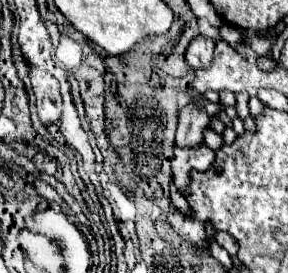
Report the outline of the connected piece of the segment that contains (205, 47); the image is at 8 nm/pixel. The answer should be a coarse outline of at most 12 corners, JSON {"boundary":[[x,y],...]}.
{"boundary":[[195,37],[185,59],[199,71],[211,65],[213,39]]}

